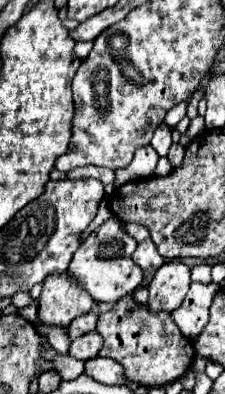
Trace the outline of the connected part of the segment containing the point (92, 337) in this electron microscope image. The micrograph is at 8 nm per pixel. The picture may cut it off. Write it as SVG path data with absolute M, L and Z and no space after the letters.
M94 329L88 335L82 335L82 337L74 339L70 343L68 355L74 357L74 359L80 359L80 361L88 361L88 359L92 359L92 357L98 355L100 347L102 347L102 335Z

